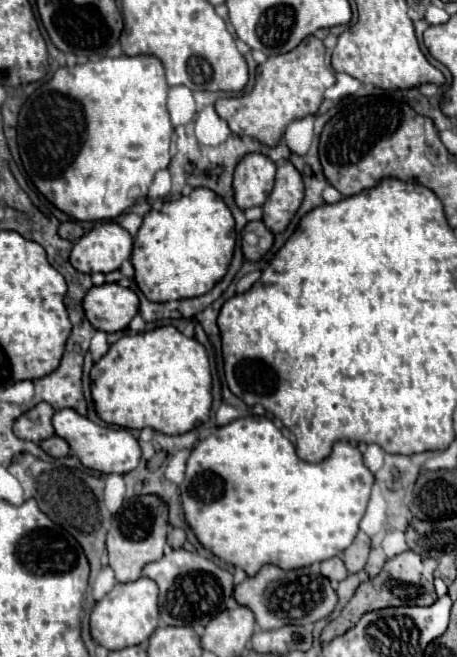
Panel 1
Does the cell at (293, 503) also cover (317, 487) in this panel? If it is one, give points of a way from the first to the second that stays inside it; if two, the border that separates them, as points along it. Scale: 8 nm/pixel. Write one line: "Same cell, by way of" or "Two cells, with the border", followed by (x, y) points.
Same cell, by way of (305, 493)

